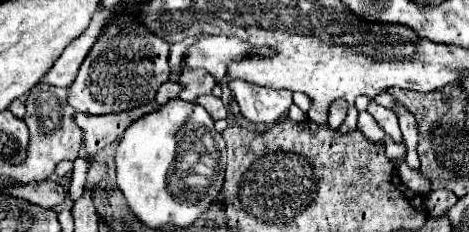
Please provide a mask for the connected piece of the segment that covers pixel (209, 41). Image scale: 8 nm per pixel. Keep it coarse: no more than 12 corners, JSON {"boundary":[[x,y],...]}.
{"boundary":[[208,36],[190,46],[190,68],[222,80],[226,66],[250,54],[238,38]]}

